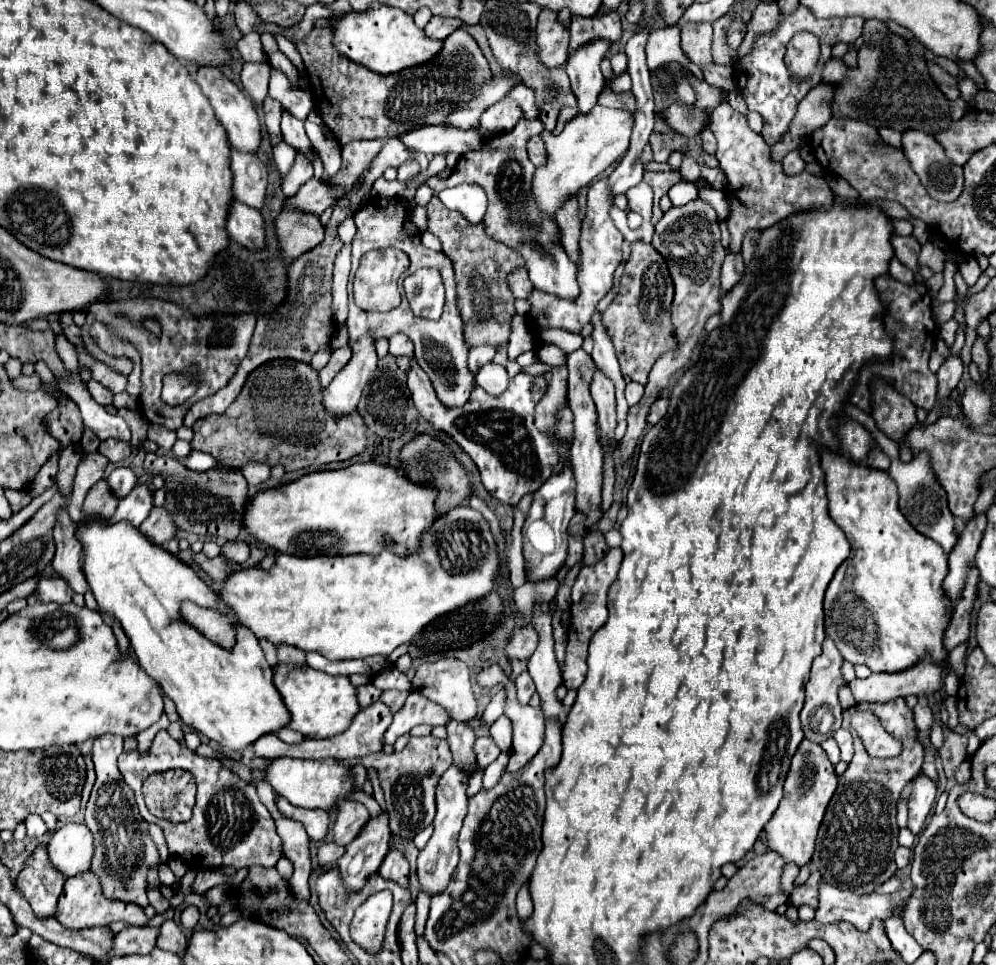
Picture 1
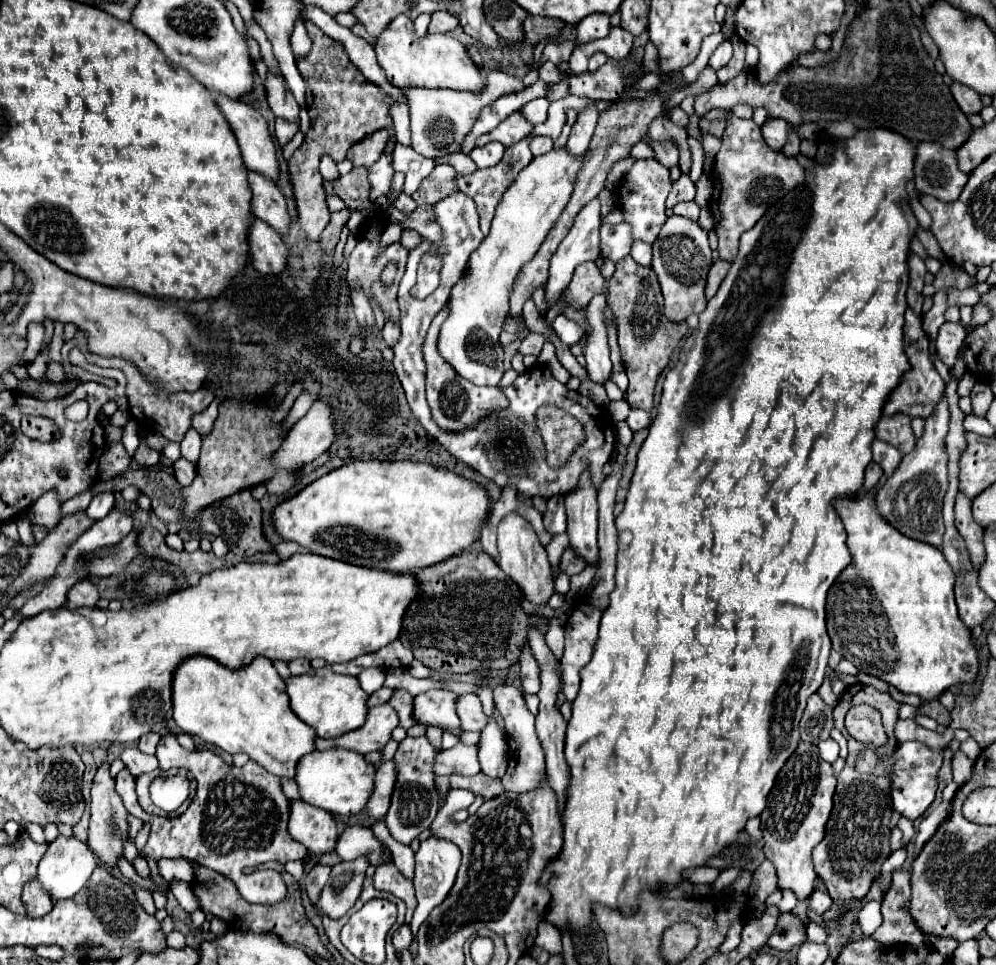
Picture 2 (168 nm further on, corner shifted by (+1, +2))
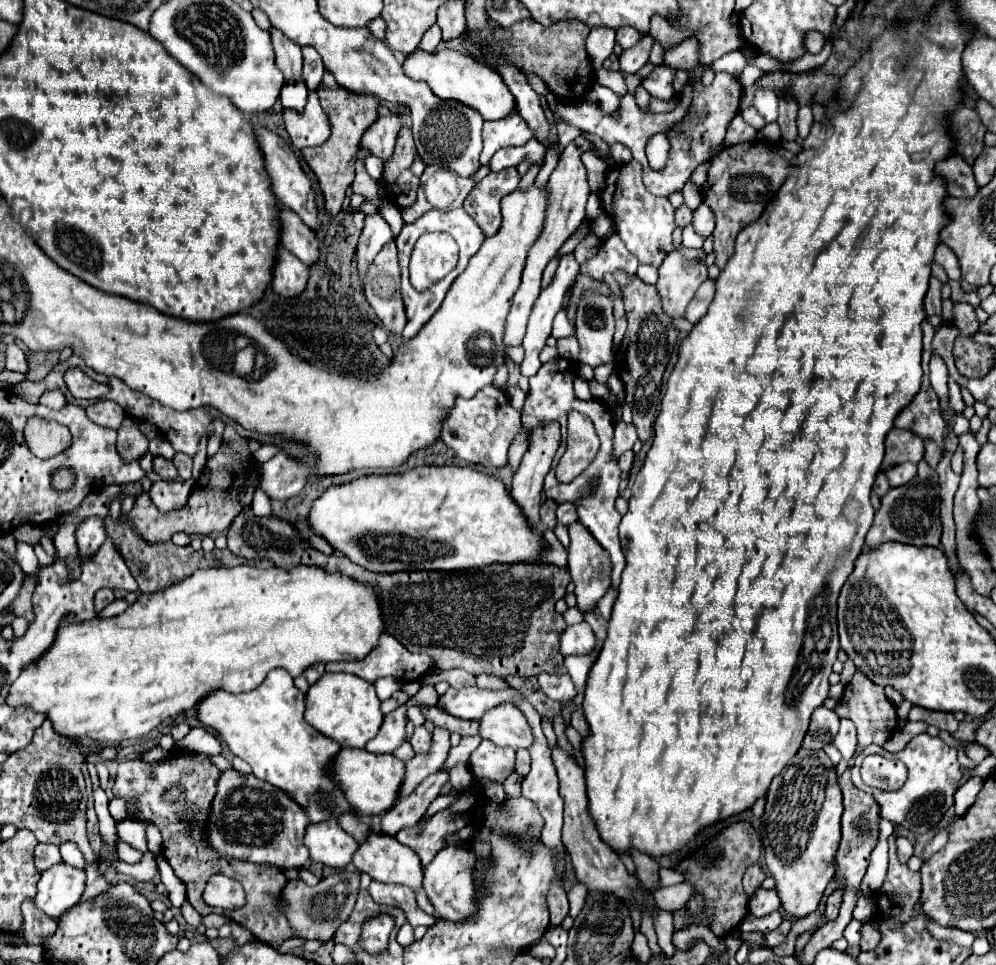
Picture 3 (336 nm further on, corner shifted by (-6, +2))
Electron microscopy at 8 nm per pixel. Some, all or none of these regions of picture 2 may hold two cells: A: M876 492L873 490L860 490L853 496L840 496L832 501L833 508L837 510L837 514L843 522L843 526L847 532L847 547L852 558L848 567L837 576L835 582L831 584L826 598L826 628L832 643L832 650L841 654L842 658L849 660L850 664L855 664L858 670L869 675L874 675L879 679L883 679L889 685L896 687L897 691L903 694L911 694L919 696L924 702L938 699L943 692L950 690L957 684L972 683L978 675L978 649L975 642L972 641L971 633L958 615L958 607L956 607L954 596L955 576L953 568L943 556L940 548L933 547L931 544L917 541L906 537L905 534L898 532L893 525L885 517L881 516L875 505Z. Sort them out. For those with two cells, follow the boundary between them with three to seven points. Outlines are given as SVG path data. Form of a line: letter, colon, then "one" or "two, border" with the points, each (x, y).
A: one

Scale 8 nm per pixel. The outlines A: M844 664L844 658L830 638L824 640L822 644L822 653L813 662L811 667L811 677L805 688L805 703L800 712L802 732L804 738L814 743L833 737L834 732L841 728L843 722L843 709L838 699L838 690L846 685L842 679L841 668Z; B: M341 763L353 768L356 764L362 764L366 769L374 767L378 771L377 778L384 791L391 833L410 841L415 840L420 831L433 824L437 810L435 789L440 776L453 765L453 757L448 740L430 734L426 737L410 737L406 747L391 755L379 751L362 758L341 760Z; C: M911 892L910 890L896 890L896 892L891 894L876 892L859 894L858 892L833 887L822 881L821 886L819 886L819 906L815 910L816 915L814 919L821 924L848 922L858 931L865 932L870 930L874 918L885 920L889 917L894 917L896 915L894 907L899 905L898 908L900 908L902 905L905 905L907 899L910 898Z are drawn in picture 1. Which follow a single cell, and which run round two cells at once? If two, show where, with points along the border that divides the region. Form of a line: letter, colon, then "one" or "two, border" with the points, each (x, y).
A: one
B: one
C: one

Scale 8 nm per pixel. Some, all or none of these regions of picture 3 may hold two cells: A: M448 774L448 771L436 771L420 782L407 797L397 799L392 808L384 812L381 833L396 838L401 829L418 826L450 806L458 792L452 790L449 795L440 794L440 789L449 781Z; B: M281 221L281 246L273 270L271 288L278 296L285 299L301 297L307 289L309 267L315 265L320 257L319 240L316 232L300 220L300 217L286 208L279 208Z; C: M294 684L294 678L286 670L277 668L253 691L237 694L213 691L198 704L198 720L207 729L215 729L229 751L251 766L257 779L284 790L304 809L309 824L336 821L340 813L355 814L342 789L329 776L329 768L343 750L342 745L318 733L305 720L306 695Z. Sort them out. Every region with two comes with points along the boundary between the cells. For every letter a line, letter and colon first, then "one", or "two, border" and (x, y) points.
A: two, border (441, 794), (427, 807), (421, 817), (422, 821)
B: two, border (280, 246), (289, 250), (308, 268)
C: one

